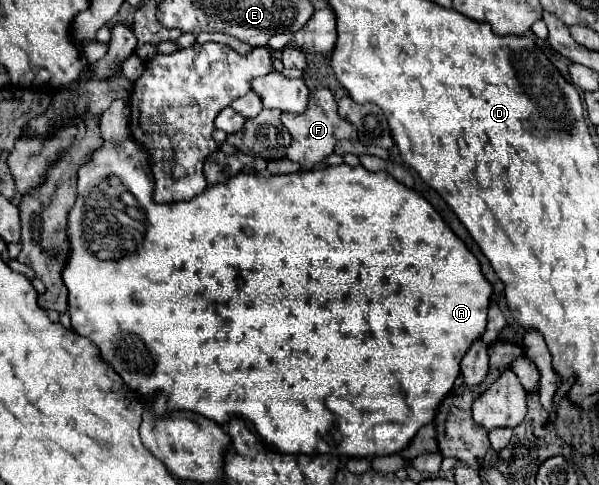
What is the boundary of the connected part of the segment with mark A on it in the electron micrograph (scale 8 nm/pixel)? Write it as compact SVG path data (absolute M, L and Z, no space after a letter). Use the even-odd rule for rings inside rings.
M134 137L124 139L122 143L112 143L112 141L104 141L104 145L92 153L90 161L86 161L84 165L80 165L78 169L78 197L76 197L76 205L72 207L72 211L68 213L68 243L70 243L70 253L68 253L68 261L66 267L62 271L62 279L64 285L68 287L68 313L72 319L72 327L74 331L82 331L82 335L90 337L94 341L94 345L100 351L100 357L104 363L108 363L124 381L126 385L144 395L146 399L152 401L152 407L158 415L168 415L170 411L194 411L198 415L204 415L212 421L216 421L218 425L226 425L230 419L238 417L242 419L258 437L262 437L268 445L272 445L276 451L286 451L286 453L304 453L304 455L314 455L320 453L320 441L324 439L324 435L330 431L332 423L336 421L338 431L342 433L342 441L337 445L334 452L338 455L350 455L350 457L378 457L378 455L392 455L392 453L400 453L410 439L418 433L420 427L424 427L426 423L430 423L436 417L436 409L438 403L446 397L446 393L454 387L454 381L460 373L460 361L466 355L470 343L478 337L482 337L482 331L486 327L486 313L488 313L488 303L490 303L490 295L492 295L492 285L484 279L482 271L480 271L480 263L478 259L468 251L468 247L450 231L450 227L442 221L442 217L438 215L438 211L420 195L416 195L412 189L408 189L406 185L402 185L400 181L396 181L390 173L370 173L366 171L362 165L350 167L346 163L338 165L338 167L320 167L320 169L312 169L312 171L298 171L292 175L252 175L252 173L238 173L234 179L219 183L208 187L202 195L186 201L186 203L168 203L168 205L160 205L154 203L152 199L152 191L154 191L154 175L150 169L150 155L144 147L140 147L140 143ZM128 207L136 207L142 215L144 221L138 221L134 217L128 215ZM236 277L242 277L242 283L236 283Z

